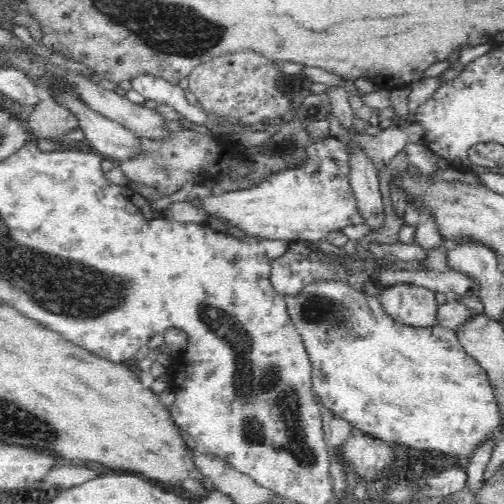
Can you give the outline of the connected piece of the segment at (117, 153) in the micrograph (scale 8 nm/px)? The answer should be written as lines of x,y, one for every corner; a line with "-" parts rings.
62,92
54,97
62,106
75,112
86,142
96,153
113,161
138,154
138,136
130,129
86,108
78,97
74,97
74,92

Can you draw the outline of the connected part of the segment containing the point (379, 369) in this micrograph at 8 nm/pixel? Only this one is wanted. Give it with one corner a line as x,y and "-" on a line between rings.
318,279
308,282
306,286
302,286
302,290
284,295
284,299
286,299
287,312
296,325
299,336
302,337
312,365
314,392
322,400
322,404
333,412
334,416
348,420
353,428
365,431
366,434
372,434
374,438
382,438
412,449
436,450
438,453
458,459
470,457
470,454
473,454
473,451
488,438
499,436
498,426
502,422
502,417
498,414
498,403
495,402
494,390
486,371
478,364
478,361
474,360
473,356
466,352
453,330
442,328
438,324
420,328
395,321
386,313
378,296
351,288
347,281
341,279

